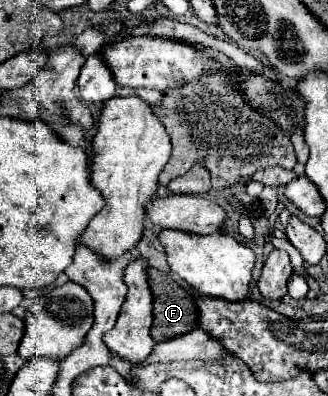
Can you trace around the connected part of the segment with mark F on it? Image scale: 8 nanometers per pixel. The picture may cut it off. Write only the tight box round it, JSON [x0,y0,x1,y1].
[147,268,197,342]

